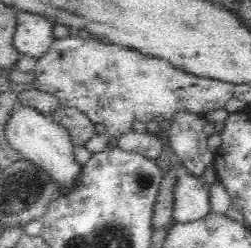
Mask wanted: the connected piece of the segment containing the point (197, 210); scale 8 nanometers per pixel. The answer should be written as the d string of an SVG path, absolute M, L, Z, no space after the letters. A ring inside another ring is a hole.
M179 173L173 185L172 220L187 224L205 218L209 212L210 184L190 174Z

